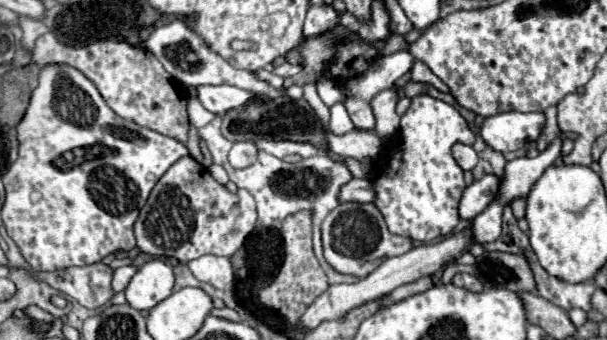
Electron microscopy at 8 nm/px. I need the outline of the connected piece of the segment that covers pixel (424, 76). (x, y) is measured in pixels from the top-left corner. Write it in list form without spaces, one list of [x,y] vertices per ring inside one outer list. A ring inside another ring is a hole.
[[[416,61],[416,63],[412,65],[412,79],[414,79],[414,81],[420,81],[420,83],[430,83],[430,85],[434,85],[434,87],[440,89],[440,91],[446,89],[444,83],[442,83],[442,81],[428,69],[428,65],[422,63],[422,61]]]

